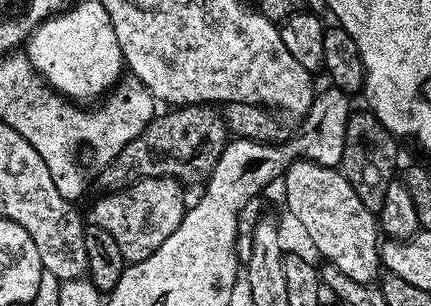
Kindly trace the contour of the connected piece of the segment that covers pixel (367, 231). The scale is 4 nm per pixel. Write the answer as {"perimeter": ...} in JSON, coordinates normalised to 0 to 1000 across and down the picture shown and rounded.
{"perimeter":[[[698,520],[668,539],[654,601],[677,712],[712,755],[724,804],[752,837],[747,846],[782,869],[800,908],[831,928],[868,931],[884,902],[879,722],[872,696],[858,693],[847,660],[828,647],[828,621],[810,608],[794,559]]]}

